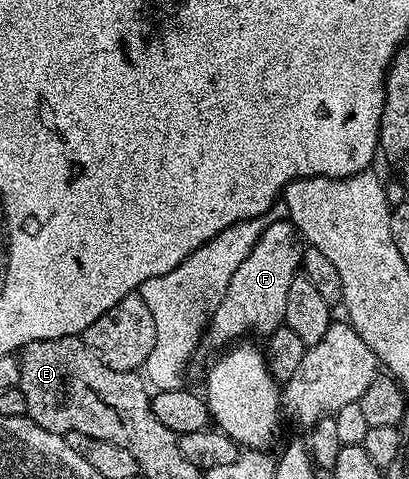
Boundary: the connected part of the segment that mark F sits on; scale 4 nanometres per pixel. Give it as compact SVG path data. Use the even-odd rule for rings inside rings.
M281 218L273 224L272 221L265 223L254 250L250 250L242 266L234 270L234 278L230 278L230 286L226 286L222 302L212 311L206 329L206 344L208 340L210 347L223 349L235 345L241 338L251 337L248 336L251 332L257 332L260 338L264 338L281 327L284 324L290 282L294 282L301 271L301 255L302 240L292 221Z

